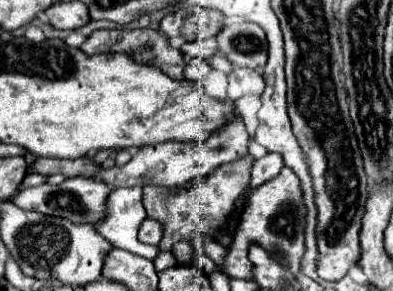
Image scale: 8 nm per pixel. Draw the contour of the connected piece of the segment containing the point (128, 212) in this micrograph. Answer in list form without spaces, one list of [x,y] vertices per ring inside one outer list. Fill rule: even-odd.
[[[124,187],[114,189],[108,201],[108,217],[96,225],[98,233],[102,233],[114,247],[132,251],[146,259],[154,259],[158,255],[158,247],[148,247],[136,239],[140,223],[146,219],[146,211],[142,205],[142,187]]]

